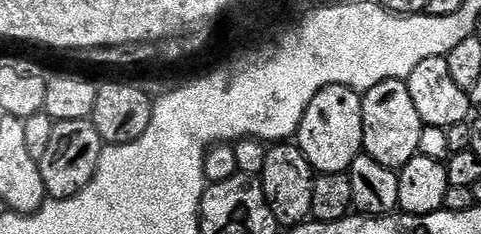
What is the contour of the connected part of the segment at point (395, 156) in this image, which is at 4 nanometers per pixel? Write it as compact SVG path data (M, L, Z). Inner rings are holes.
M403 79L382 81L365 91L362 97L361 116L364 120L363 151L384 167L399 170L418 153L420 133L425 123L420 120L416 104L413 103Z

